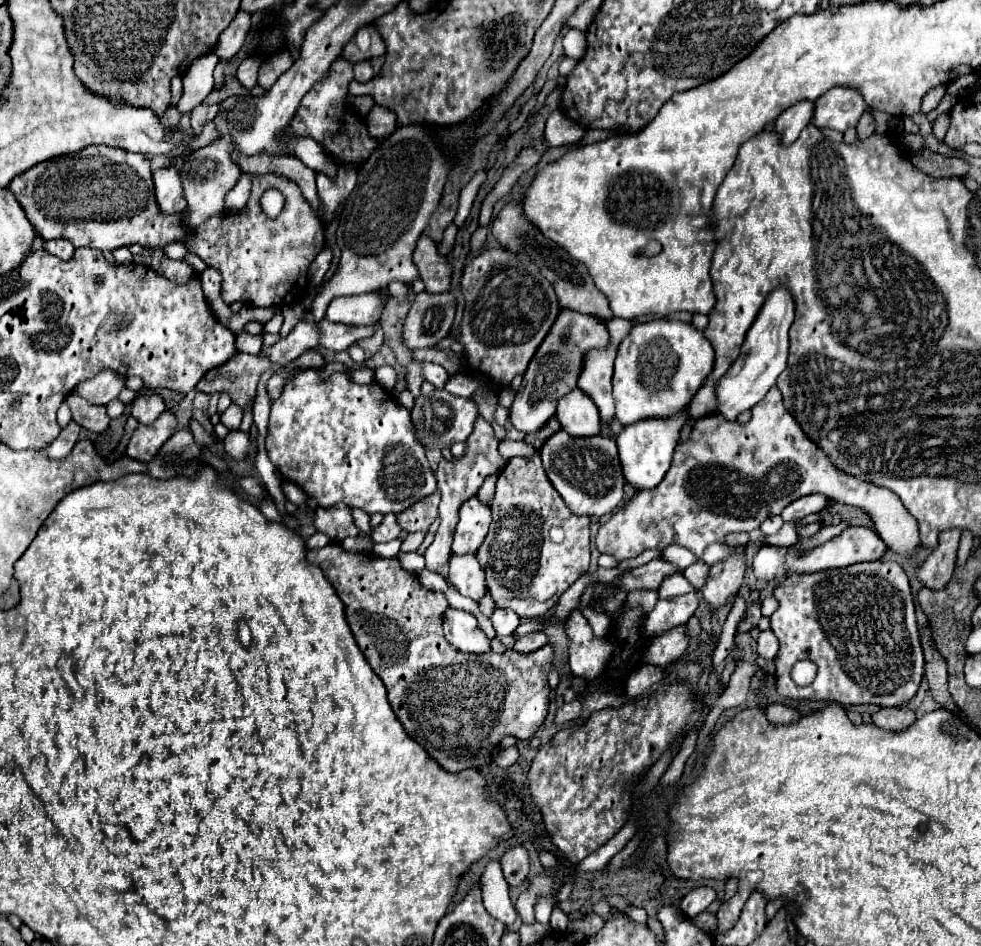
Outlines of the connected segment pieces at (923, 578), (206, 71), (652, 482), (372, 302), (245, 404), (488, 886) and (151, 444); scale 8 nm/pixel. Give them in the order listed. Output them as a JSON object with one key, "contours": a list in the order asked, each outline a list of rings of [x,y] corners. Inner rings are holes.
{"contours":[[[[944,531],[940,535],[940,545],[928,555],[928,559],[916,567],[918,581],[928,589],[944,589],[950,583],[954,567],[956,567],[956,551],[958,551],[960,533]]],[[[210,53],[208,57],[202,57],[200,61],[196,61],[188,69],[188,75],[184,75],[184,95],[178,101],[178,105],[176,105],[178,111],[180,111],[180,115],[190,113],[212,91],[212,87],[214,87],[212,71],[218,65],[218,61],[220,59],[214,53]]],[[[684,411],[684,417],[680,417],[680,421],[642,421],[640,425],[624,427],[616,435],[618,457],[628,485],[632,485],[636,491],[646,491],[646,489],[654,489],[664,479],[672,461],[678,433],[688,417],[690,417],[688,411]]],[[[364,293],[364,295],[350,295],[350,297],[334,297],[328,303],[324,319],[332,323],[344,325],[374,325],[380,319],[382,305],[378,293]]],[[[236,353],[225,364],[207,372],[196,385],[198,391],[228,391],[232,401],[245,412],[256,399],[256,389],[261,375],[273,368],[273,364],[258,354]],[[222,374],[222,379],[217,375]]],[[[496,859],[488,861],[482,873],[482,885],[484,885],[484,905],[488,913],[492,913],[492,917],[500,919],[504,925],[512,925],[516,921],[516,909],[508,897],[508,883]]],[[[168,409],[152,425],[138,425],[128,443],[126,455],[136,461],[150,461],[154,453],[164,445],[164,441],[176,433],[176,425],[176,415]]]]}

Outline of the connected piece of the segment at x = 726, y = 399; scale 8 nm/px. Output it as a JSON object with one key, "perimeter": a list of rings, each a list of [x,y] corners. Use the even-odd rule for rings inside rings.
{"perimeter":[[[780,287],[768,295],[764,307],[760,309],[756,321],[752,323],[750,331],[746,333],[746,339],[740,349],[740,357],[732,363],[728,373],[720,377],[716,395],[718,395],[718,413],[722,413],[728,421],[734,421],[742,411],[748,411],[754,407],[776,383],[778,375],[786,369],[788,361],[788,331],[794,321],[794,301],[792,295]]]}

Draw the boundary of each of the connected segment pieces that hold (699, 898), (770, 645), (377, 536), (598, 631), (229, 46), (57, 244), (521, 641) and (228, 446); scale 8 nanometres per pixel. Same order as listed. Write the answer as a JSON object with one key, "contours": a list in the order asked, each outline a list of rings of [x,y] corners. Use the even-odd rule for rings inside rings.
{"contours":[[[[696,887],[682,899],[682,911],[688,917],[696,917],[706,911],[706,907],[716,899],[716,891],[712,887]]],[[[768,629],[768,631],[762,631],[760,637],[758,637],[758,655],[764,657],[764,659],[774,659],[778,653],[778,641],[776,641],[776,635]]],[[[388,513],[386,517],[384,517],[384,521],[378,525],[378,527],[374,527],[374,531],[372,531],[372,541],[376,541],[376,543],[386,543],[386,541],[392,541],[392,539],[396,539],[400,535],[400,527],[396,525],[396,517],[392,515],[392,513]]],[[[589,606],[584,607],[582,614],[588,619],[589,624],[592,626],[594,635],[600,639],[605,638],[610,626],[610,619],[607,619],[610,618],[609,615],[605,613],[594,613]]],[[[238,11],[232,23],[220,33],[218,45],[216,45],[216,55],[220,59],[230,59],[234,57],[240,47],[245,43],[246,37],[251,30],[251,14],[246,11]]],[[[64,239],[46,241],[46,243],[44,243],[44,249],[46,249],[48,253],[56,255],[56,257],[58,257],[58,259],[62,259],[62,261],[72,259],[72,255],[74,255],[74,245],[72,245],[70,241],[64,241]]],[[[538,631],[538,633],[528,633],[528,635],[518,637],[514,643],[514,649],[520,653],[532,653],[532,651],[544,647],[546,643],[548,643],[548,637],[542,631]]],[[[230,431],[226,439],[222,439],[222,445],[232,459],[242,459],[248,453],[254,455],[254,447],[250,447],[248,443],[248,433],[242,433],[242,431]]]]}

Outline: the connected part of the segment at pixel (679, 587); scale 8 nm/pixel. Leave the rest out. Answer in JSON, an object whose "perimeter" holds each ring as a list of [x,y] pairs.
{"perimeter":[[[672,573],[672,575],[664,577],[664,581],[660,583],[658,597],[660,599],[670,599],[670,597],[686,595],[686,593],[692,593],[692,591],[694,591],[694,587],[684,579],[682,573]]]}

